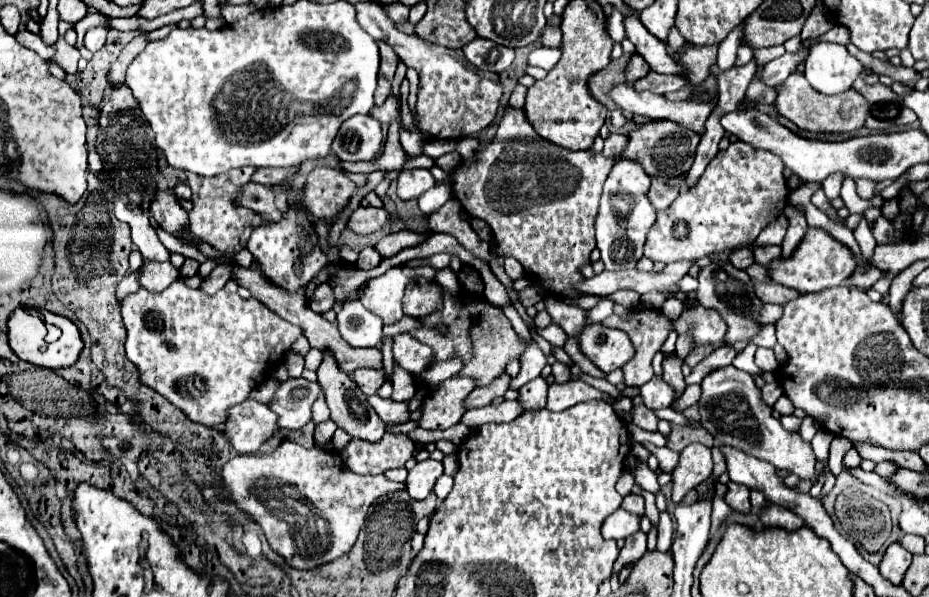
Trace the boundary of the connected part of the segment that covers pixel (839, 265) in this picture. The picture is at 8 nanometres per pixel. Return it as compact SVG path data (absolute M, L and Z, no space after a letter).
M810 228L790 258L780 256L780 260L776 260L774 264L768 264L768 276L782 286L788 286L798 290L800 294L806 294L806 292L820 292L826 288L834 288L846 282L856 266L858 262L854 260L852 252L846 246L834 240L828 232Z

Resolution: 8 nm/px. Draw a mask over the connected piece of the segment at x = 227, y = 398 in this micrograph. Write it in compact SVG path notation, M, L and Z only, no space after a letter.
M180 278L174 280L164 292L150 294L140 288L122 302L122 318L126 326L126 358L138 368L140 384L164 396L170 404L180 408L192 422L222 430L226 410L240 404L248 394L272 372L278 370L290 344L302 336L302 330L278 314L268 310L256 298L242 300L238 294L218 290L216 296L206 296L198 288L188 288Z

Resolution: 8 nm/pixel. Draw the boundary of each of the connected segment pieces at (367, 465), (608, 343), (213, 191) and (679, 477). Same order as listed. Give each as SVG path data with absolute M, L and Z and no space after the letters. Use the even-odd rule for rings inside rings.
M384 434L376 444L354 438L342 450L342 460L356 474L384 474L390 468L404 468L414 450L408 434Z
M592 324L580 332L580 348L602 372L612 372L634 356L626 332L602 324Z
M238 168L230 172L222 172L214 178L202 178L198 174L186 172L188 176L188 186L192 188L192 204L194 208L190 210L190 226L196 236L200 236L204 242L212 244L220 252L226 254L236 254L246 248L246 242L252 234L254 228L258 228L264 220L252 212L250 208L240 208L232 204L232 198L238 194L238 190L252 180L252 174L256 168Z
M690 444L680 452L680 460L672 472L672 500L678 504L688 490L702 484L712 474L710 448Z

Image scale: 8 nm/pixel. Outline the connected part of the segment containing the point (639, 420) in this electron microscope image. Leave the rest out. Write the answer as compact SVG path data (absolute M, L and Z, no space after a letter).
M644 404L632 408L632 422L636 426L640 426L642 430L648 430L648 432L656 432L658 430L658 418L652 410L648 410Z

